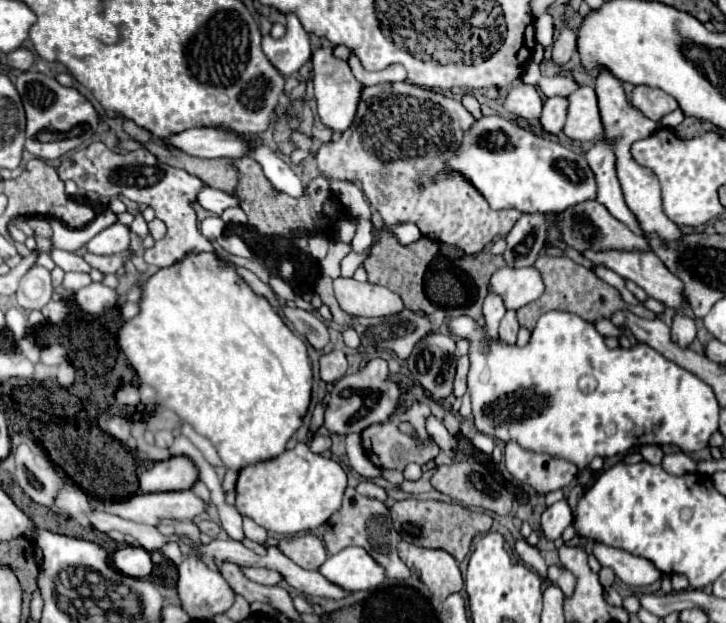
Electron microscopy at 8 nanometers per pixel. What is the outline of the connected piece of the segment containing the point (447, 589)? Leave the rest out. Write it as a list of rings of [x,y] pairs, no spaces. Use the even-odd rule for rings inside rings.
[[[400,543],[398,555],[438,601],[444,601],[450,593],[464,587],[456,559],[444,549],[424,549],[410,543]]]

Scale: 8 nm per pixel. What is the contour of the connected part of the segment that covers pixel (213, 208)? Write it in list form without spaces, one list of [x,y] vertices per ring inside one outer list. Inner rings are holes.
[[[202,187],[202,191],[196,195],[196,203],[200,203],[204,209],[208,209],[214,215],[220,215],[226,207],[230,205],[238,205],[240,201],[232,195],[226,195],[218,189],[210,189],[210,187]]]

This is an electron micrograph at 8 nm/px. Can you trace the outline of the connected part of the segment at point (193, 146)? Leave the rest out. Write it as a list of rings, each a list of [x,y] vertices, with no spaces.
[[[192,127],[180,133],[172,133],[162,139],[164,143],[202,159],[212,157],[242,157],[242,143],[212,127]]]

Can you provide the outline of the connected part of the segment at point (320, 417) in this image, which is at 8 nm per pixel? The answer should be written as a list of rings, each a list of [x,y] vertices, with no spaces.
[[[318,403],[313,411],[309,430],[314,431],[316,433],[318,429],[323,425],[324,423],[324,408],[321,403]]]

